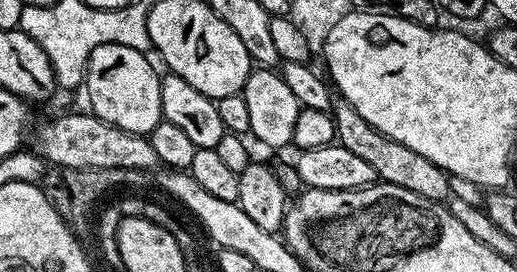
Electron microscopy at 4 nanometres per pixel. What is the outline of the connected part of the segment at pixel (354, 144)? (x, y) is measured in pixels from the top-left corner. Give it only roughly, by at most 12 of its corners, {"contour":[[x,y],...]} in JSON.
{"contour":[[335,109],[336,140],[384,184],[444,202],[451,178],[419,151]]}

